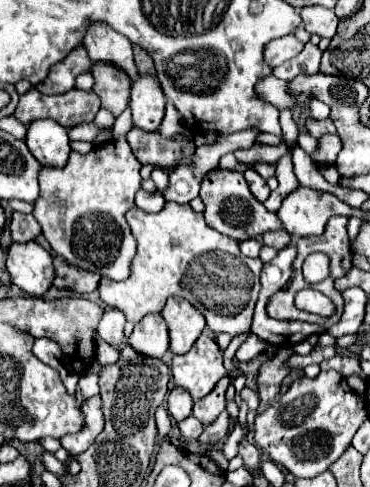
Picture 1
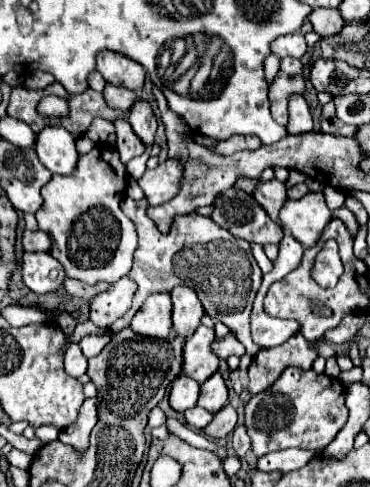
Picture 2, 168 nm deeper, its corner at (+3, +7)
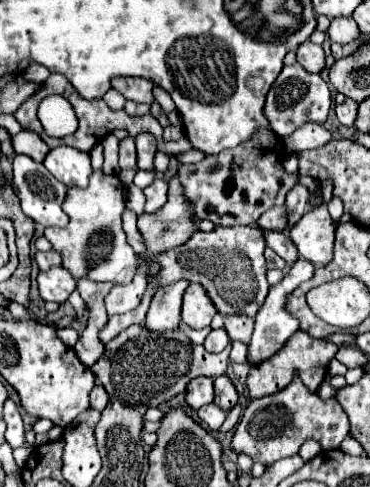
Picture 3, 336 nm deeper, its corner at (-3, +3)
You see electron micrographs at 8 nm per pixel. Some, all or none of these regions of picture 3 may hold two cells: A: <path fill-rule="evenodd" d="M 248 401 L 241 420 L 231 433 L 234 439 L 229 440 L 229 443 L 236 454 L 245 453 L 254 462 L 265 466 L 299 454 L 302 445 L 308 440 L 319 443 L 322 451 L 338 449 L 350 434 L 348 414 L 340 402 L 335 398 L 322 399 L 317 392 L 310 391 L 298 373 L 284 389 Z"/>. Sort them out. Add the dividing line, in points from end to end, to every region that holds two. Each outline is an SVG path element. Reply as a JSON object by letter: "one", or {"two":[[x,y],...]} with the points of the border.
{"A":"one"}

